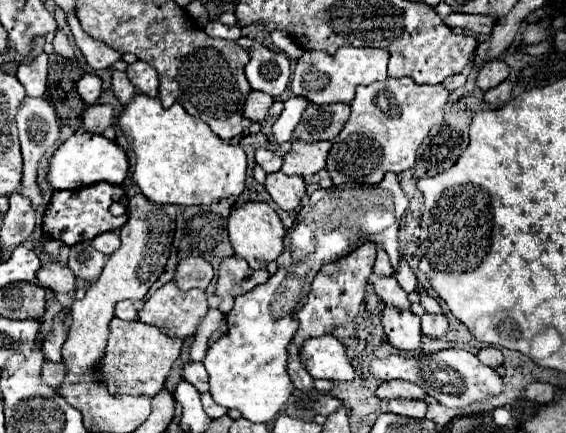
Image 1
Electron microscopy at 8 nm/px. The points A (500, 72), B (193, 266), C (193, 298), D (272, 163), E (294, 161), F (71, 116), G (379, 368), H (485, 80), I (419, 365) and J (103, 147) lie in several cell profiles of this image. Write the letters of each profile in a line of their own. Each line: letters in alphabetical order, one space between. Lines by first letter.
A H
B
C
D
E
F
G I
J

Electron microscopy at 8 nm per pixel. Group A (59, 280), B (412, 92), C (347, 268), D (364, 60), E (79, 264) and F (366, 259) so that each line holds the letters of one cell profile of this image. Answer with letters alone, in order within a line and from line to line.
A
B
C F
D
E

